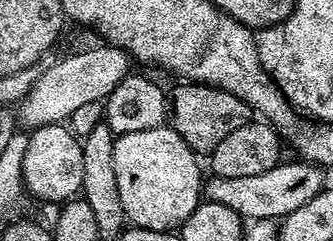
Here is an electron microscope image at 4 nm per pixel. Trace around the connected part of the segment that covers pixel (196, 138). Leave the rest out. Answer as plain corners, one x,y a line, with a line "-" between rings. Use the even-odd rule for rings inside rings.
181,82
177,85
179,86
173,90
171,88
169,92
169,120
173,129
187,140
188,146
198,155
211,154
220,140
250,121
249,106
233,93
201,83

